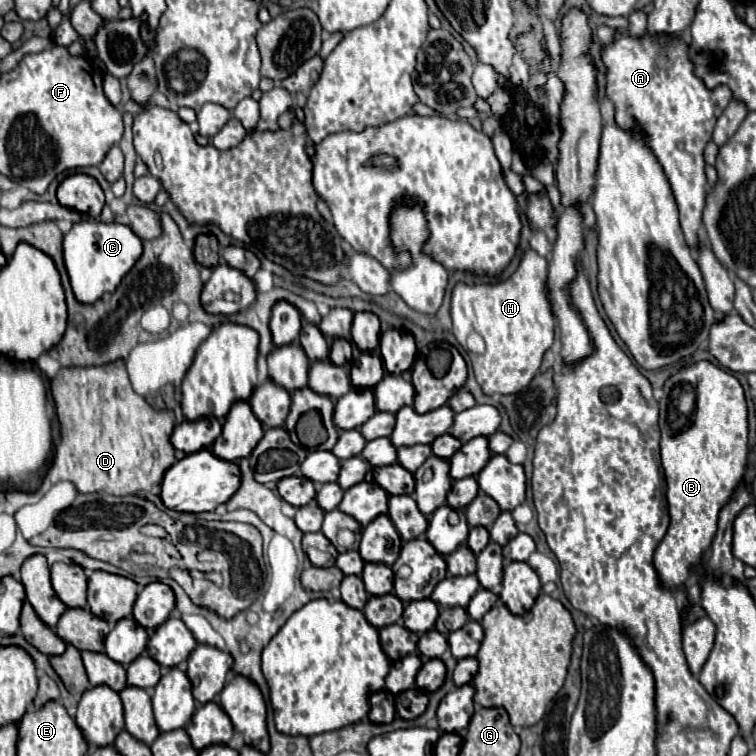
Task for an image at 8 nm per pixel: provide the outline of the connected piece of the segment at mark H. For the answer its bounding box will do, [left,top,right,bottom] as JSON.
[450,247,554,395]

